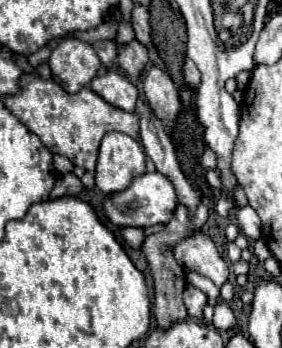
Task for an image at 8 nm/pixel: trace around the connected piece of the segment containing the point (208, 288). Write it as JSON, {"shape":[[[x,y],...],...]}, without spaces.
{"shape":[[[187,269],[187,281],[193,285],[193,287],[197,287],[197,289],[201,289],[205,295],[207,295],[208,303],[215,306],[217,304],[217,287],[205,277],[205,275],[201,275],[201,273],[197,273],[197,271],[189,271]]]}

